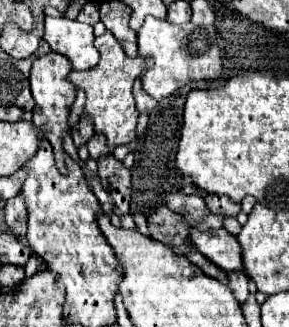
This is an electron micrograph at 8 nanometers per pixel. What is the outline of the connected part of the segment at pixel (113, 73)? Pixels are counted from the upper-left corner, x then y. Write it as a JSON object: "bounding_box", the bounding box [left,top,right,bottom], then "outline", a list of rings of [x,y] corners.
{"bounding_box":[68,31,146,149],"outline":[[[110,31],[94,39],[94,47],[100,51],[100,63],[88,71],[72,71],[68,81],[76,89],[84,89],[86,103],[84,103],[84,117],[92,119],[94,131],[108,139],[108,147],[114,149],[118,145],[128,145],[136,139],[136,121],[138,111],[132,97],[134,81],[144,73],[146,61],[142,57],[126,57],[120,43],[114,39]]]}

